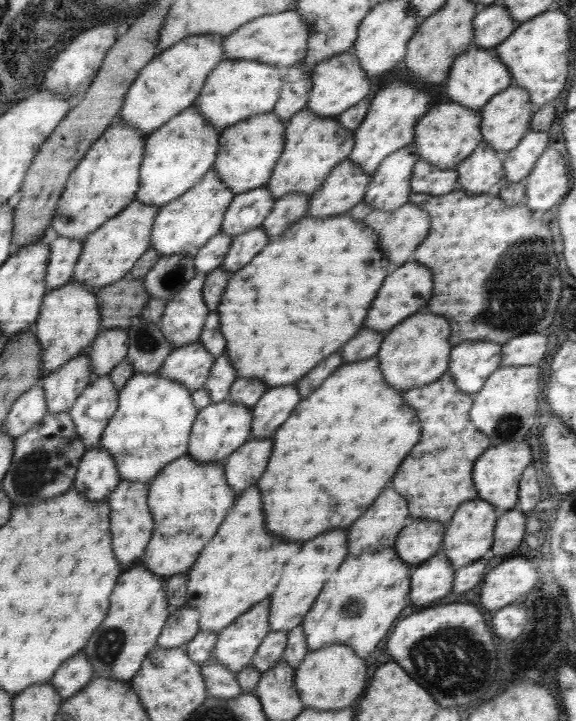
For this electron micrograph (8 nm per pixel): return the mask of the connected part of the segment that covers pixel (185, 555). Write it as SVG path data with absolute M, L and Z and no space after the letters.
M184 454L166 464L147 489L154 532L141 562L154 576L167 579L186 572L196 562L204 544L216 534L226 512L234 506L234 492L226 482L224 462L200 466L190 458L190 454Z

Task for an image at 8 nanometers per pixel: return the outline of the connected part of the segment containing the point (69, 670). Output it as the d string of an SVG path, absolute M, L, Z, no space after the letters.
M80 652L74 658L70 658L70 662L64 662L54 672L54 676L48 683L56 690L56 694L60 694L60 698L68 700L76 692L80 692L94 676L95 674L92 672L92 668L88 666L84 654Z

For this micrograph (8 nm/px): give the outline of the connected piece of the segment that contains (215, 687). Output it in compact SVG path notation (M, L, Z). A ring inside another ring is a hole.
M213 657L200 667L207 696L218 700L236 698L242 692L236 674L230 672L226 666L218 663Z

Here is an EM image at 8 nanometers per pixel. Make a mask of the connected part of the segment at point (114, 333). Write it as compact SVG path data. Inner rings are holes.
M122 328L101 330L89 349L92 379L108 377L118 362L127 358L129 338Z

